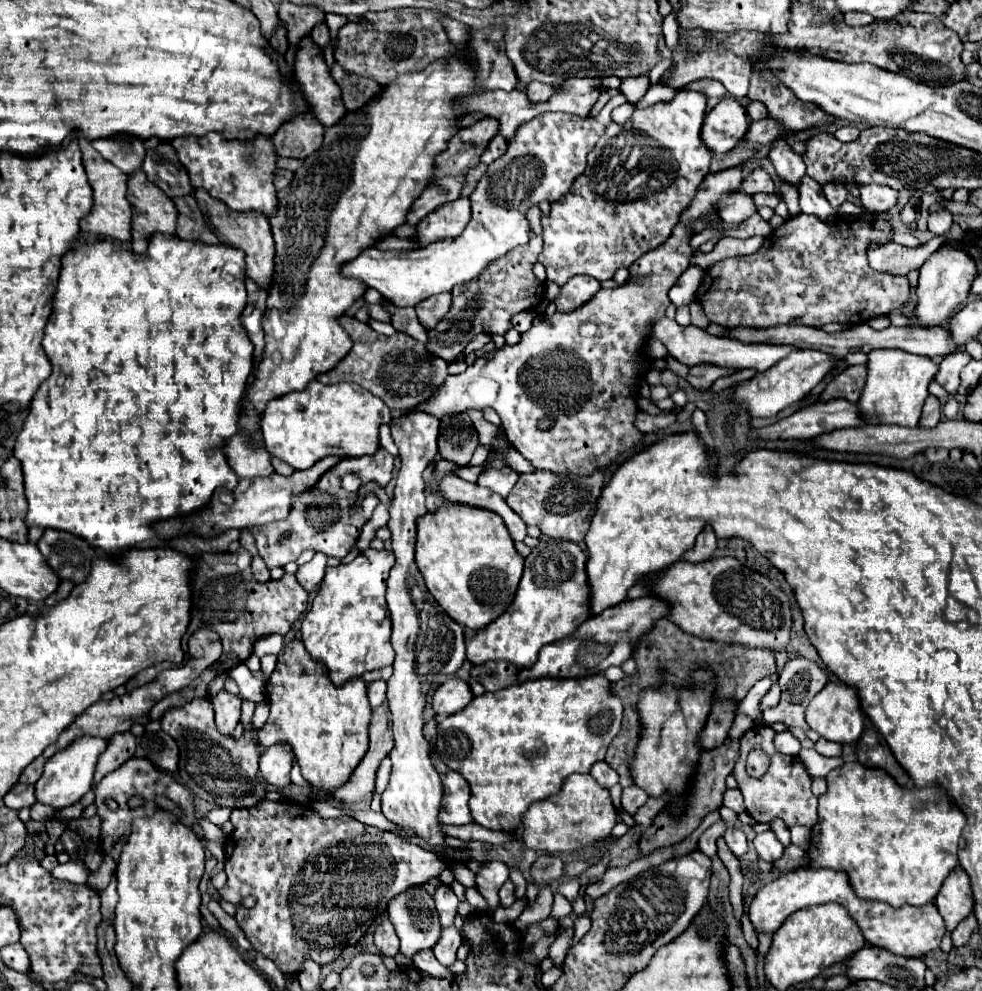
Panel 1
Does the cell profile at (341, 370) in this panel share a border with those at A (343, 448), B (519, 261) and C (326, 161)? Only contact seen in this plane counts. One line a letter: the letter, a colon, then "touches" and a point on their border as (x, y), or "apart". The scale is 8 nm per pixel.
A: touches (359, 386)
B: touches (434, 356)
C: touches (349, 349)

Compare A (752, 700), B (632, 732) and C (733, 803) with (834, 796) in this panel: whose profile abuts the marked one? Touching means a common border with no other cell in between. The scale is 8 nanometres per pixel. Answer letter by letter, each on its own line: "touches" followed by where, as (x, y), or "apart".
A: apart
B: apart
C: apart

